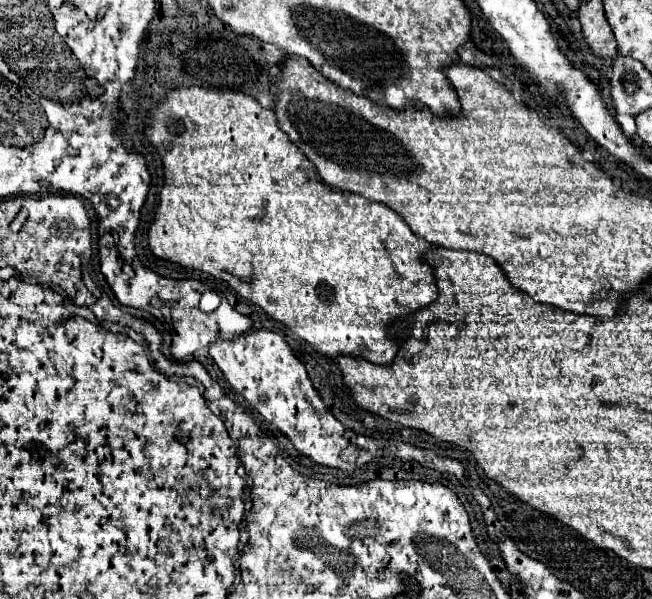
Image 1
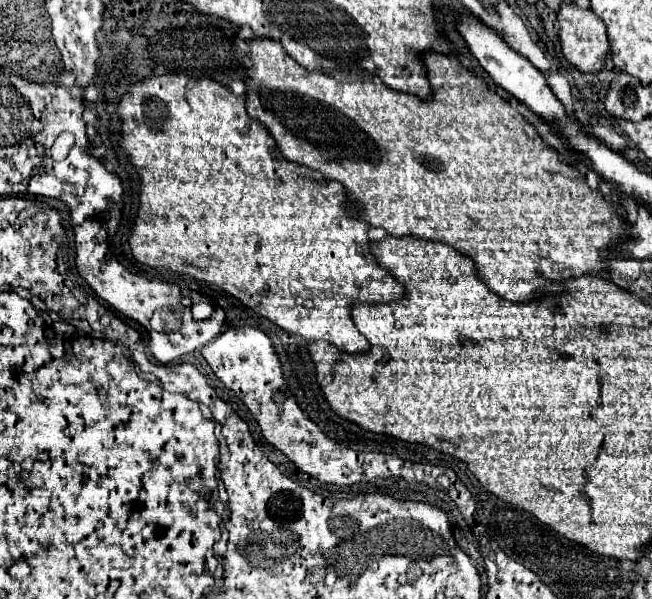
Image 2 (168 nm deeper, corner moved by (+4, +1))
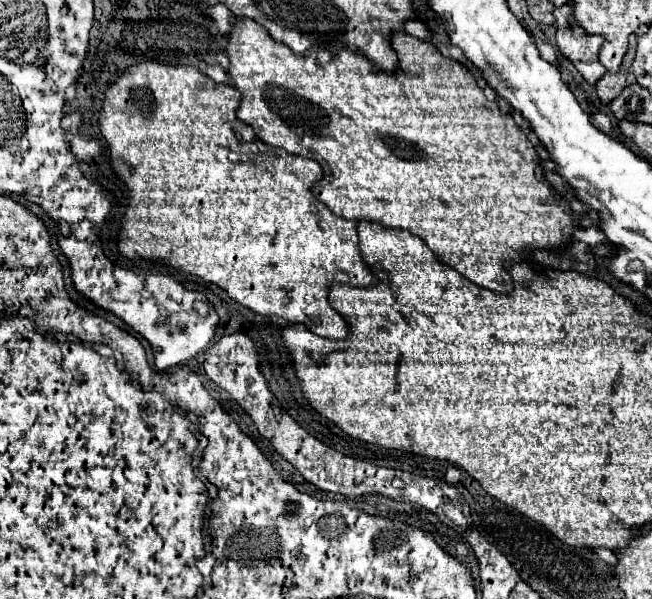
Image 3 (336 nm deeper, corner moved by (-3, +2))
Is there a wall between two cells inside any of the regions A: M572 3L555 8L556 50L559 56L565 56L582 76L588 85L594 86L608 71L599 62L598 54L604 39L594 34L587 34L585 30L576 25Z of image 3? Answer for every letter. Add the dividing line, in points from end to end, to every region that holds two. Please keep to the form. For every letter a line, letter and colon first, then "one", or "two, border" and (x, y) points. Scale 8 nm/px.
A: one

